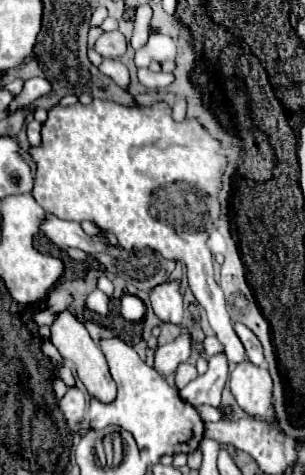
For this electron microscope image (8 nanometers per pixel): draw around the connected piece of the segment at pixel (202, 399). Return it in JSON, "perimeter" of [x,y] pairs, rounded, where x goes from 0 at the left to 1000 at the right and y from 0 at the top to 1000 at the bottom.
{"perimeter":[[[728,747],[689,752],[682,781],[656,794],[643,794],[630,806],[616,806],[590,836],[616,848],[643,853],[702,853],[721,857],[721,832],[734,819],[734,806],[748,798],[748,756]]]}

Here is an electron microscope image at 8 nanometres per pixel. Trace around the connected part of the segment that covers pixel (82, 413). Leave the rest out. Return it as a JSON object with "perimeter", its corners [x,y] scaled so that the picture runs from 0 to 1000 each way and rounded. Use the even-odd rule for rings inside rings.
{"perimeter":[[[243,815],[216,827],[216,836],[203,836],[203,844],[190,844],[216,886],[230,891],[262,891],[275,878],[282,878],[282,865],[289,865],[289,840],[275,836],[275,827]]]}

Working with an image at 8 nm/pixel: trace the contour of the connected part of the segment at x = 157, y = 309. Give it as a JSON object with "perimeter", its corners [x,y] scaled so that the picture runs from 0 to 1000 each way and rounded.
{"perimeter":[[[551,592],[498,608],[492,617],[498,651],[511,667],[538,680],[590,684],[603,672],[603,638],[590,621],[590,592]]]}

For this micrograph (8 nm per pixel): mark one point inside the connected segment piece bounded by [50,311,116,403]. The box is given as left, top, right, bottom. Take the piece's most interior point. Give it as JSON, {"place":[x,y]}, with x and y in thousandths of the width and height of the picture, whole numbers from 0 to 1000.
{"place":[226,707]}

